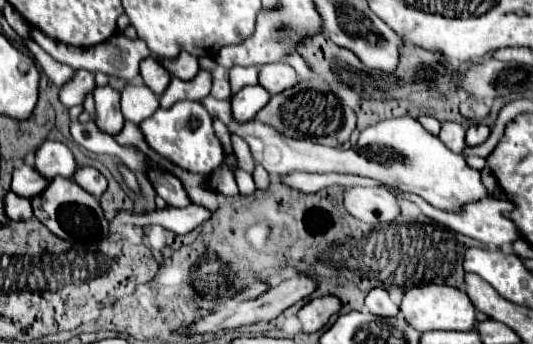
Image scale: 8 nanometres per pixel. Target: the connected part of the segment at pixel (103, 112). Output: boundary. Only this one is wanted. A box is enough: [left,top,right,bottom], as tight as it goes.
[94,86,124,134]

